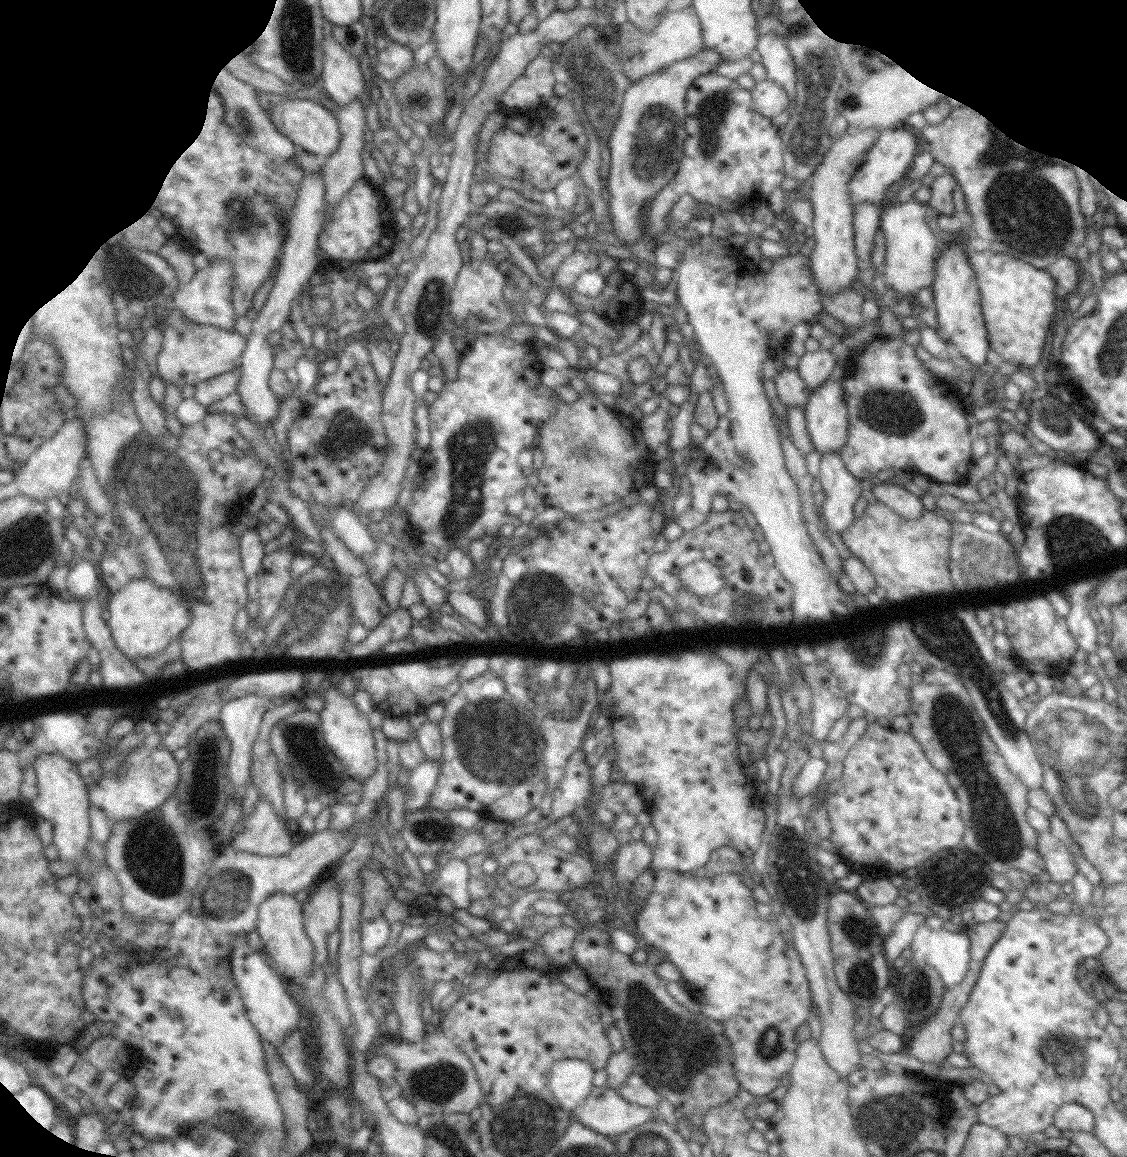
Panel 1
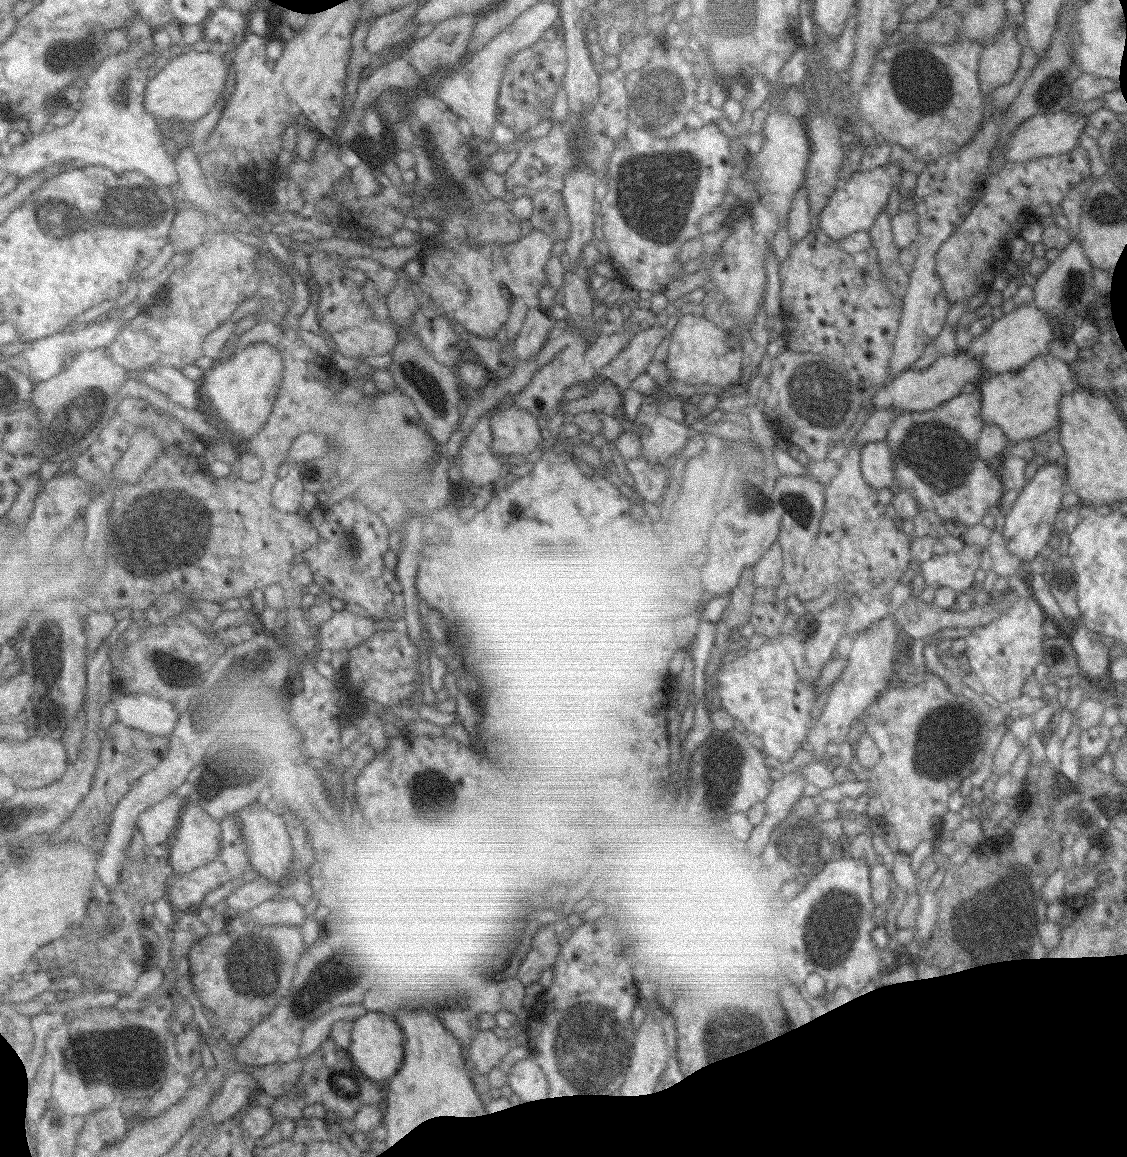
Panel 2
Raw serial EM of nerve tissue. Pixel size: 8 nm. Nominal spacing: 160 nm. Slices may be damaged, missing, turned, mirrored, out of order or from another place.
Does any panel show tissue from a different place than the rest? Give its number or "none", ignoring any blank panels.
none

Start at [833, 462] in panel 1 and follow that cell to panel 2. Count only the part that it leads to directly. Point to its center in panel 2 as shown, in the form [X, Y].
[739, 532]

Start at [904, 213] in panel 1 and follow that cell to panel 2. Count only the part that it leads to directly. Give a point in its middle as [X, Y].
[1023, 401]

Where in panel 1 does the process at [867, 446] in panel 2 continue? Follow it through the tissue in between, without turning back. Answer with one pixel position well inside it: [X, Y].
[825, 415]

